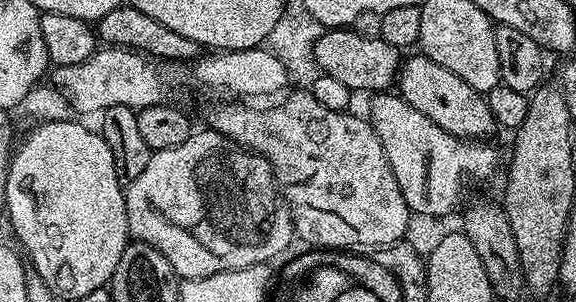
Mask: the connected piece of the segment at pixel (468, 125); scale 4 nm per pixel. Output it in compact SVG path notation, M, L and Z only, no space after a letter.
M414 53L410 59L408 56L402 62L395 87L401 99L407 101L407 105L411 105L411 109L419 109L419 113L431 117L431 121L435 121L439 129L447 129L447 133L455 137L481 141L495 131L491 109L487 105L484 94L471 89L467 81L455 77L451 69L443 69L435 65L435 61L431 61L426 55Z

